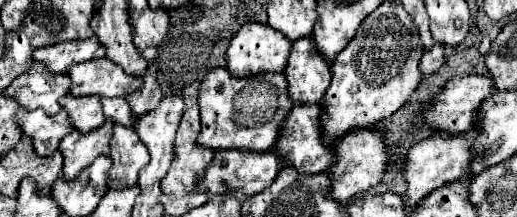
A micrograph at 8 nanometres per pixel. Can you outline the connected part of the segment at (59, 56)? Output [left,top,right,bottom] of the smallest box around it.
[34,37,100,73]

